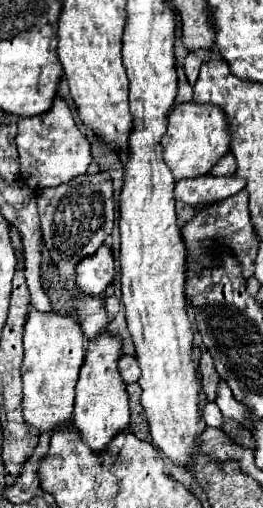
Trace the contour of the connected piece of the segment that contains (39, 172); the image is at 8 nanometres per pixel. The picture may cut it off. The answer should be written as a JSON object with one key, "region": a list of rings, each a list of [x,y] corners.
{"region":[[[56,97],[46,113],[18,119],[16,147],[20,155],[20,175],[30,189],[44,189],[68,183],[72,177],[86,173],[88,165],[92,163],[90,141],[78,129],[74,115],[62,97]]]}

